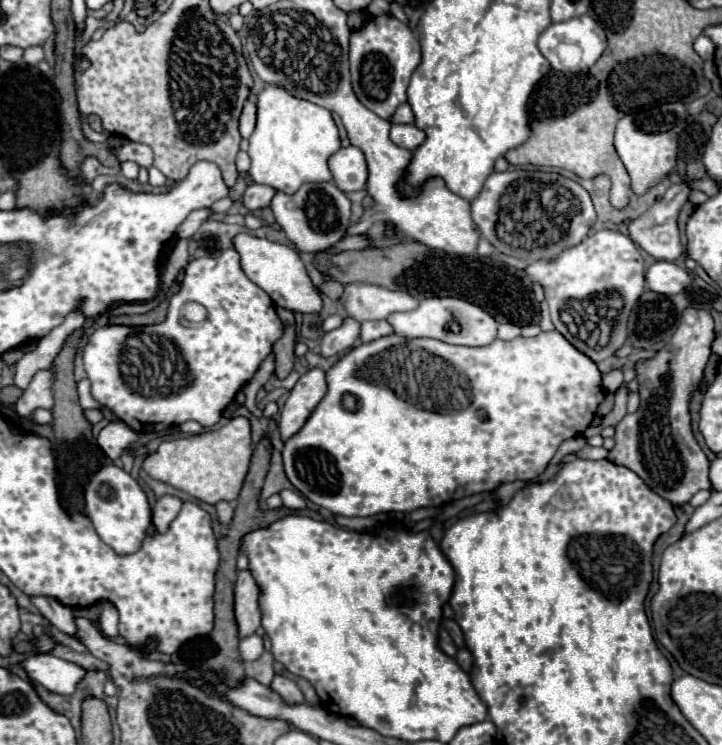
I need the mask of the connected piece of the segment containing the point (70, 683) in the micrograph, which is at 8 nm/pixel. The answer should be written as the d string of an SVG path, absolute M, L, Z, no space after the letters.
M33 654L21 666L31 680L39 682L49 692L55 692L61 696L71 696L77 690L77 684L87 674L87 668L83 668L75 662L61 660L51 654L47 654L47 656Z

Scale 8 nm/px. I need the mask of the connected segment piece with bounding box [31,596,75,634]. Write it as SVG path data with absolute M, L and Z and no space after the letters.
M31 596L31 602L35 604L35 608L51 622L51 626L55 626L61 632L75 632L75 624L71 624L73 620L73 612L69 606L61 604L57 598L47 598L47 596Z

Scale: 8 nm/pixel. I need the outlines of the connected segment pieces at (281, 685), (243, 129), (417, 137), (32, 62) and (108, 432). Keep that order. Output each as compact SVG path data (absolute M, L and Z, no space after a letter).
M275 674L275 678L271 680L271 688L273 688L275 692L279 692L279 696L283 696L283 700L287 700L289 704L299 704L299 702L303 702L303 692L299 690L299 686L297 686L293 680L285 678L285 676Z
M247 100L239 118L239 132L243 138L249 138L253 130L255 130L255 102Z
M393 124L389 136L397 146L407 148L407 150L415 150L425 140L423 132L415 128L413 124Z
M31 46L25 50L23 54L23 60L29 64L29 66L37 66L41 60L43 60L43 48L41 46Z
M121 420L109 422L105 428L101 428L101 432L97 436L99 448L111 460L117 460L123 454L123 450L129 444L133 444L135 440L137 440L137 432L133 432L131 428L127 428L127 424L123 424Z

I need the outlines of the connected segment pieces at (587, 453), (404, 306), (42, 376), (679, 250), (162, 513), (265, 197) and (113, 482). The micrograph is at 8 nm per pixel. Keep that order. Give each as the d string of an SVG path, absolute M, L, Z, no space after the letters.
M585 446L585 448L581 448L579 452L575 452L575 456L577 458L587 458L587 460L603 460L605 456L607 456L609 452L605 450L605 448L593 448L593 446Z
M347 284L339 302L347 316L355 316L359 322L385 320L393 312L409 312L419 306L419 300L409 292L393 292L373 284Z
M39 370L33 376L35 392L23 392L23 404L31 404L31 408L35 408L35 404L43 404L43 400L47 400L47 410L51 410L53 408L51 378L53 378L53 374L49 370Z
M683 176L679 184L673 184L661 202L655 202L643 216L631 220L627 224L629 228L629 234L631 234L631 240L635 244L639 244L647 254L651 254L655 260L667 260L667 262L675 262L679 256L683 256L683 246L681 246L681 238L679 238L679 232L677 232L677 216L679 216L679 210L683 208L683 204L687 202L689 198L689 192L691 192L691 186L689 186L691 178L689 176Z
M163 496L155 502L153 508L153 526L157 528L157 532L167 532L169 524L177 518L179 510L181 510L181 500L175 496Z
M251 184L247 186L245 194L243 194L243 204L251 210L257 212L265 206L271 204L271 196L275 196L275 190L271 186L261 186L261 184Z
M109 464L103 466L89 482L85 490L85 504L87 504L87 516L93 522L99 538L109 544L117 554L133 554L141 548L147 528L151 526L151 508L147 502L145 492L137 484L135 478L131 478L123 468Z

